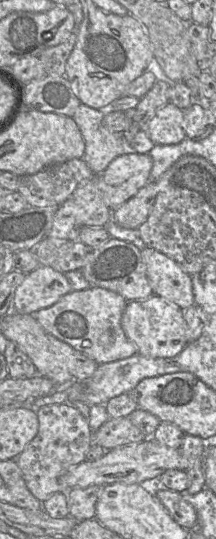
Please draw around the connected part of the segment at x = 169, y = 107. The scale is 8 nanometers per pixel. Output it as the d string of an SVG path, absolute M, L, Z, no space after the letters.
M168 103L149 120L144 130L155 145L175 145L186 138L183 112L174 104Z

